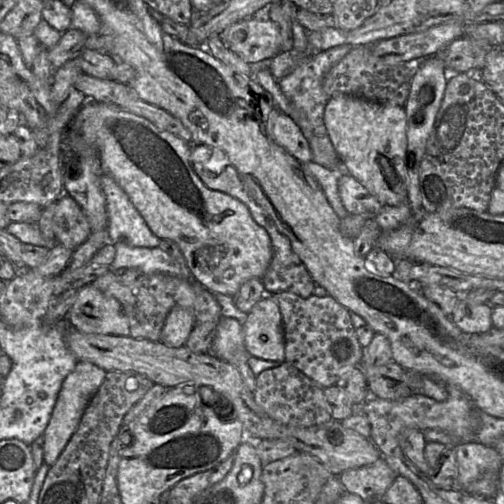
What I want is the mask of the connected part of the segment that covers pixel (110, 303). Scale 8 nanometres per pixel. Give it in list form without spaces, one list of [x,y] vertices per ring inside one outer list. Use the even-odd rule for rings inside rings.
[[[85,285],[68,313],[68,324],[87,334],[129,336],[127,316],[118,300],[92,285]]]

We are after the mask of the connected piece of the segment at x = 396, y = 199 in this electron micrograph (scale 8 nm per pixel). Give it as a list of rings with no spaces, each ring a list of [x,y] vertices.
[[[337,94],[327,100],[323,120],[346,173],[362,183],[382,205],[402,204],[407,197],[407,118],[404,108]]]

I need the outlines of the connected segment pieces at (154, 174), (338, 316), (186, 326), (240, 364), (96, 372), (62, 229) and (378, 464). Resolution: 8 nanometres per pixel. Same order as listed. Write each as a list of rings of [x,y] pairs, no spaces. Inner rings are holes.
[[[88,99],[76,113],[73,126],[76,132],[78,132],[78,134],[81,136],[82,140],[88,146],[97,150],[104,174],[112,177],[115,182],[125,191],[135,208],[144,218],[150,230],[160,239],[169,240],[178,245],[184,256],[186,266],[188,267],[191,277],[194,281],[214,294],[221,293],[233,298],[240,287],[249,279],[258,278],[261,280],[270,264],[273,253],[271,240],[267,231],[255,222],[249,212],[249,209],[242,202],[226,193],[210,189],[204,184],[190,163],[189,143],[169,131],[159,129],[146,118],[136,115],[125,108],[117,106],[116,104],[98,102]]]
[[[277,292],[271,294],[279,306],[282,317],[285,339],[285,362],[294,365],[307,377],[322,388],[335,385],[340,375],[346,370],[357,367],[364,358],[364,348],[356,336],[356,328],[353,326],[350,311],[340,305],[331,296],[317,297],[310,295],[302,298],[292,292]]]
[[[181,306],[173,307],[166,317],[160,342],[173,348],[184,346],[194,324],[195,318],[192,310]]]
[[[230,317],[220,319],[216,327],[211,353],[235,366],[239,370],[246,387],[254,395],[257,376],[254,375],[248,365],[250,355],[245,347],[241,321]]]
[[[78,361],[74,370],[64,379],[49,423],[43,434],[44,463],[50,467],[55,464],[75,433],[87,405],[103,383],[105,375],[106,371],[96,365],[86,361]]]
[[[63,192],[56,201],[52,227],[57,242],[74,250],[91,235],[89,222],[78,203]]]
[[[379,457],[372,464],[346,470],[338,477],[343,484],[344,493],[357,495],[366,501],[382,501],[397,474]]]

